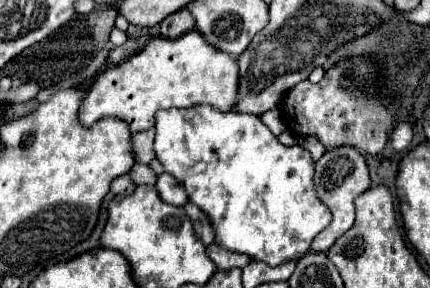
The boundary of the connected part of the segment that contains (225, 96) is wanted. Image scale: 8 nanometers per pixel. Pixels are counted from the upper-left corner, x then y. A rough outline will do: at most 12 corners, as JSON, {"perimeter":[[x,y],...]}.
{"perimeter":[[199,31],[153,37],[107,67],[79,123],[119,117],[131,133],[159,109],[231,111],[237,59]]}

